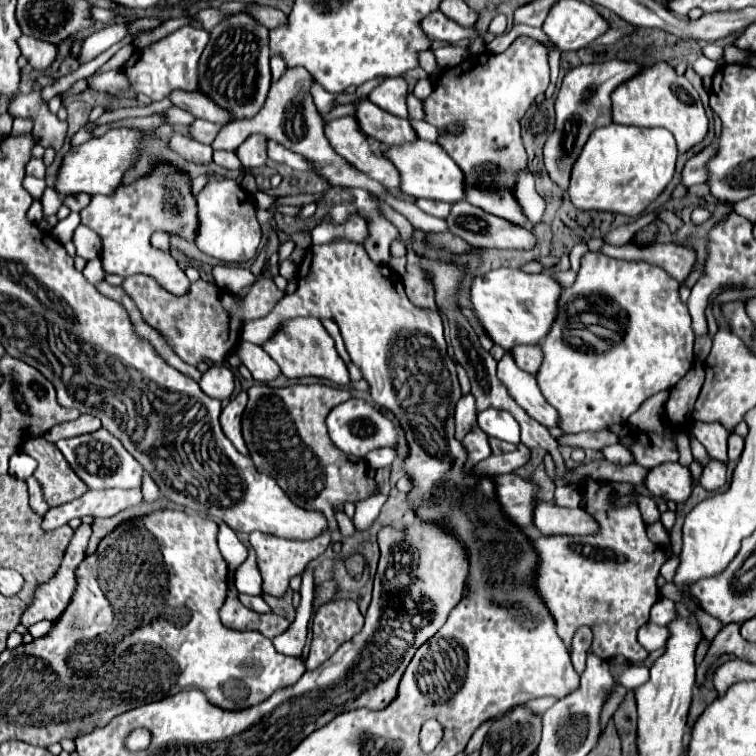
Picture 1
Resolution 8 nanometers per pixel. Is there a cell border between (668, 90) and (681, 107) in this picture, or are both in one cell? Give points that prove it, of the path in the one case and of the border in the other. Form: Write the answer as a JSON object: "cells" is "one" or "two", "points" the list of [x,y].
{"cells":"one","points":[[673,100]]}

